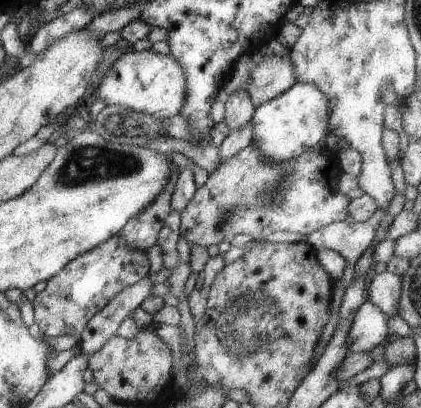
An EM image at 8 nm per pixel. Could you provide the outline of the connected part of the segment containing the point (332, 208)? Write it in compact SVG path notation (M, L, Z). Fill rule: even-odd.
M252 142L232 158L226 159L209 174L205 185L197 188L186 208L179 214L181 238L192 247L198 245L207 249L223 240L230 242L236 235L248 235L254 240L262 240L280 230L308 236L323 226L344 221L352 199L338 189L341 168L336 153L327 152L320 145L305 150L291 161L275 163L266 158Z

